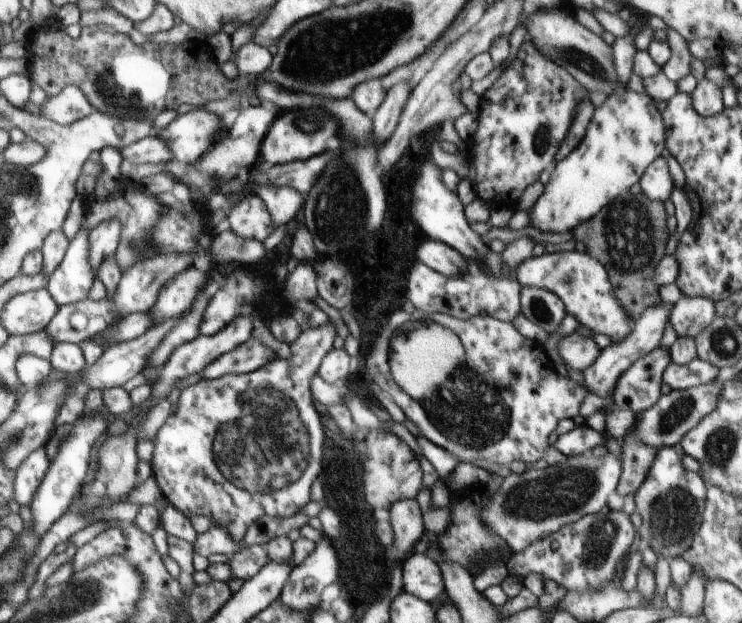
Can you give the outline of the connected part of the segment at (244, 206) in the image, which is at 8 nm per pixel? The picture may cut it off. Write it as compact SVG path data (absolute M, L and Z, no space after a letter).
M258 195L246 197L231 209L225 226L242 238L261 243L275 230L268 207Z

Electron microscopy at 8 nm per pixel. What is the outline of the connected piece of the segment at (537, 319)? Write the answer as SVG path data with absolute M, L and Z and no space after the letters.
M521 287L521 314L542 330L558 330L567 310L562 299L552 291L538 287Z

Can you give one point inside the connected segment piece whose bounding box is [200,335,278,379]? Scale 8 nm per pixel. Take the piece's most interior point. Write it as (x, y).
(253, 354)

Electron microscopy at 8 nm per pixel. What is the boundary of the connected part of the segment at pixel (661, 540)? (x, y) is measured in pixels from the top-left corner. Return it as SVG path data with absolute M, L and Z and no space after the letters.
M680 446L660 448L648 471L646 480L635 494L636 508L643 518L643 523L638 529L643 546L650 546L657 556L659 555L668 560L686 555L691 548L694 535L698 532L703 519L702 513L707 499L706 482L700 474L686 470L683 467L682 454Z

